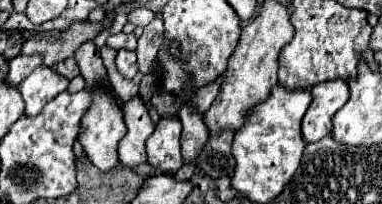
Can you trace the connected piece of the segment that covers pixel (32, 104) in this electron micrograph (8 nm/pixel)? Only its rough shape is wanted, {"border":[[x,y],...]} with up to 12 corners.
{"border":[[37,67],[17,85],[27,117],[67,91],[69,79]]}

